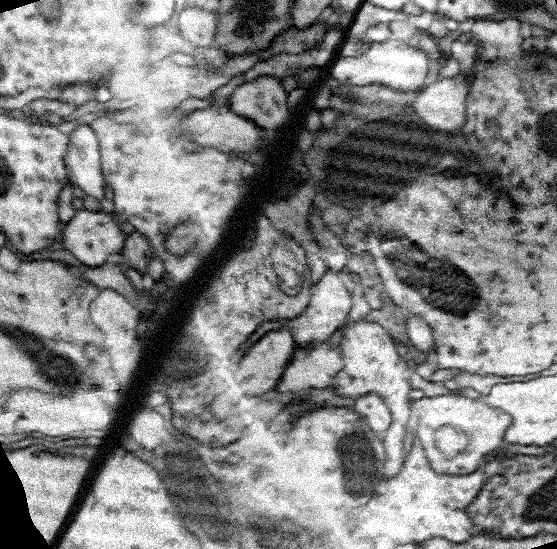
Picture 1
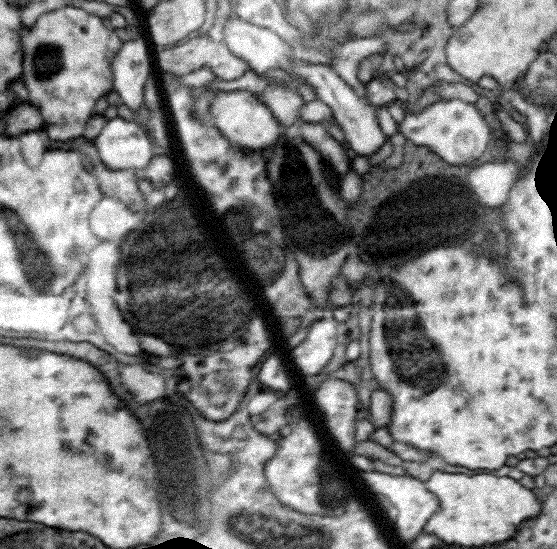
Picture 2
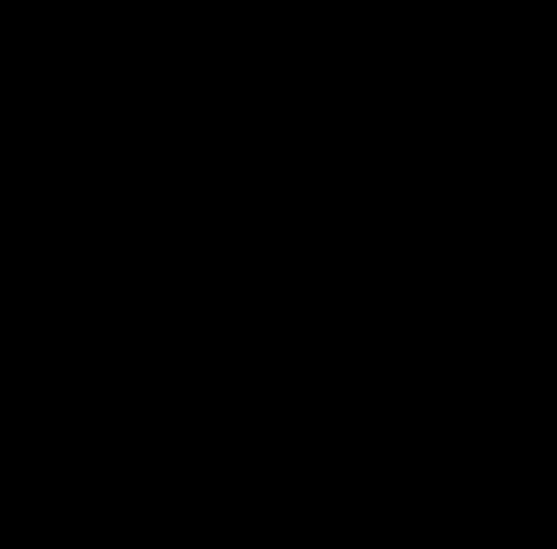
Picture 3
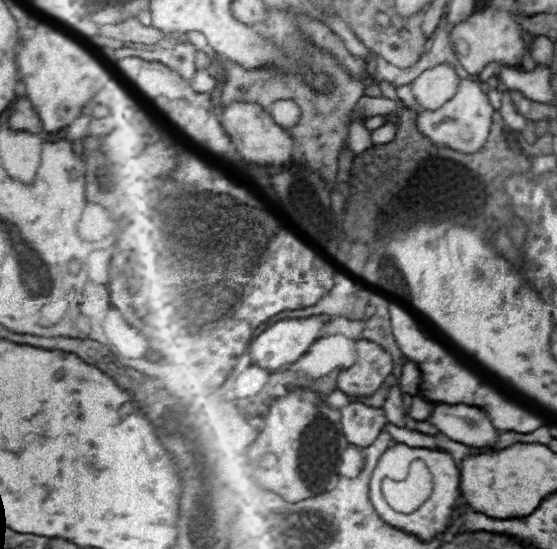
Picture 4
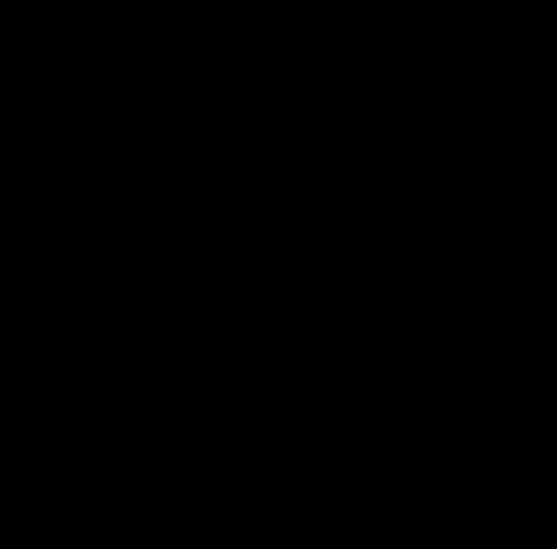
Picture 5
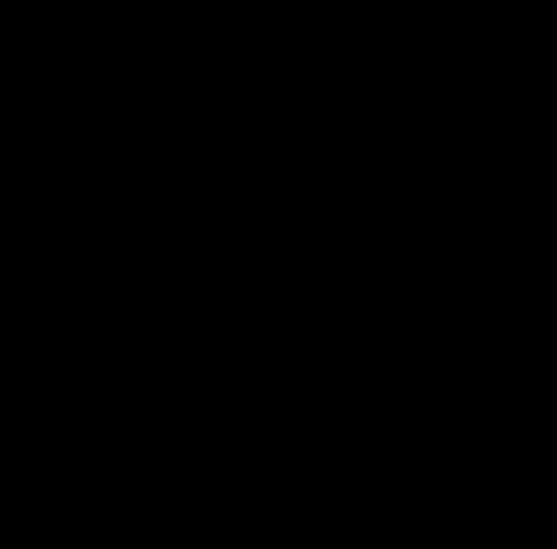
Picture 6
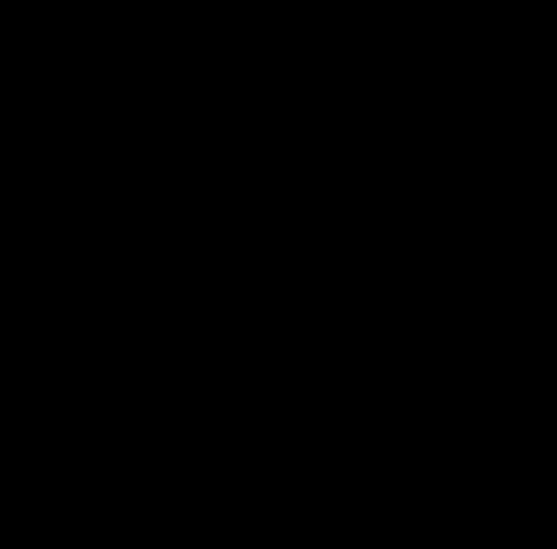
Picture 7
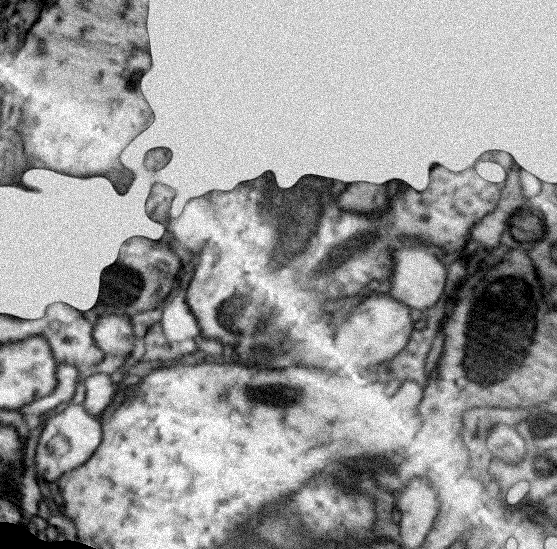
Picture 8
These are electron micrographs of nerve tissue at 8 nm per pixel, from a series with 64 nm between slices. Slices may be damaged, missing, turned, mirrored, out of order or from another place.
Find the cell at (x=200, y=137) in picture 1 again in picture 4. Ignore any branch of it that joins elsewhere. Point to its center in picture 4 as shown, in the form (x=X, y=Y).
(x=258, y=139)

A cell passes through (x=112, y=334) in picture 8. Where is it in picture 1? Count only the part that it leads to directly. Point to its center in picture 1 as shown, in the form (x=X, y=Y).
(x=371, y=409)

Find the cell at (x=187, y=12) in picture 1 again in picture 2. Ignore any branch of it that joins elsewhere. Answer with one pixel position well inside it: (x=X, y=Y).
(x=260, y=9)

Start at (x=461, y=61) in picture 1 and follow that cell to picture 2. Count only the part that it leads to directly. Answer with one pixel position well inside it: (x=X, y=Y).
(x=516, y=131)

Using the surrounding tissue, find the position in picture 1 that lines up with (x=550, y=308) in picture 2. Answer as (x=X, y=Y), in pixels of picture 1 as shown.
(x=548, y=204)

